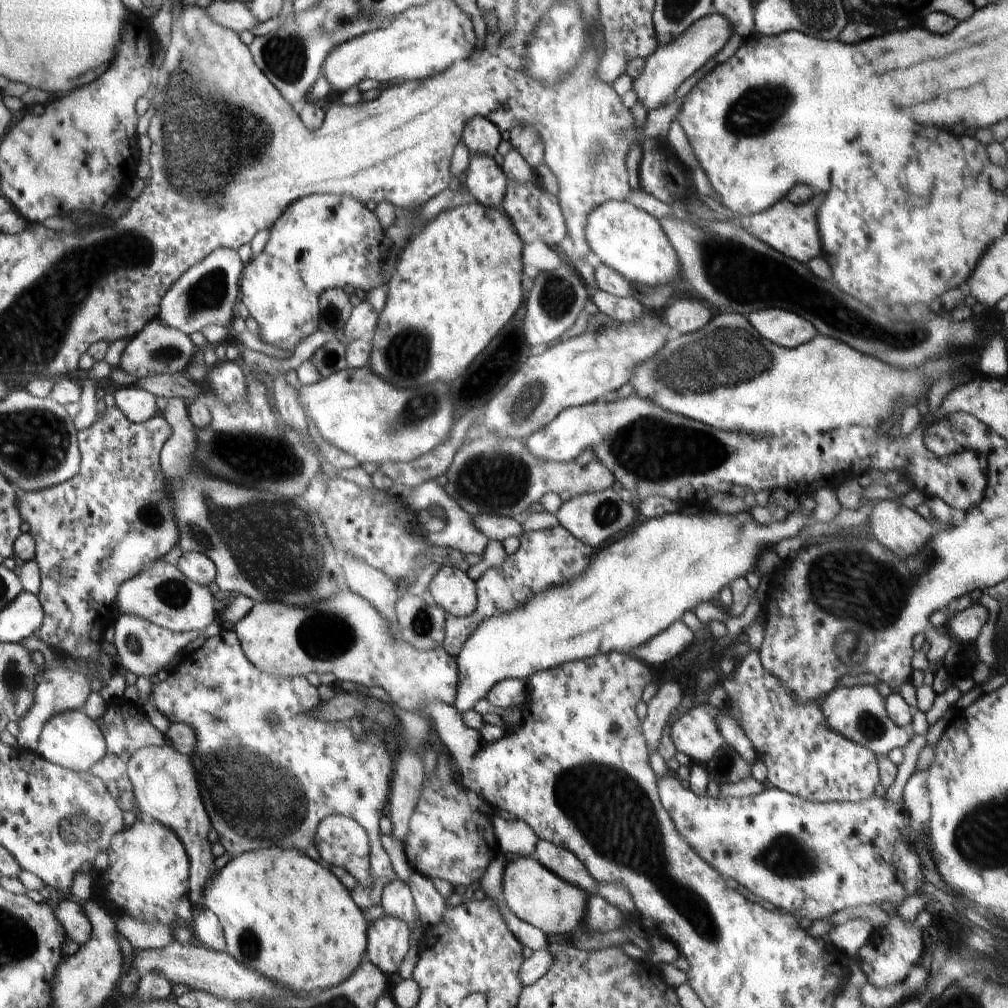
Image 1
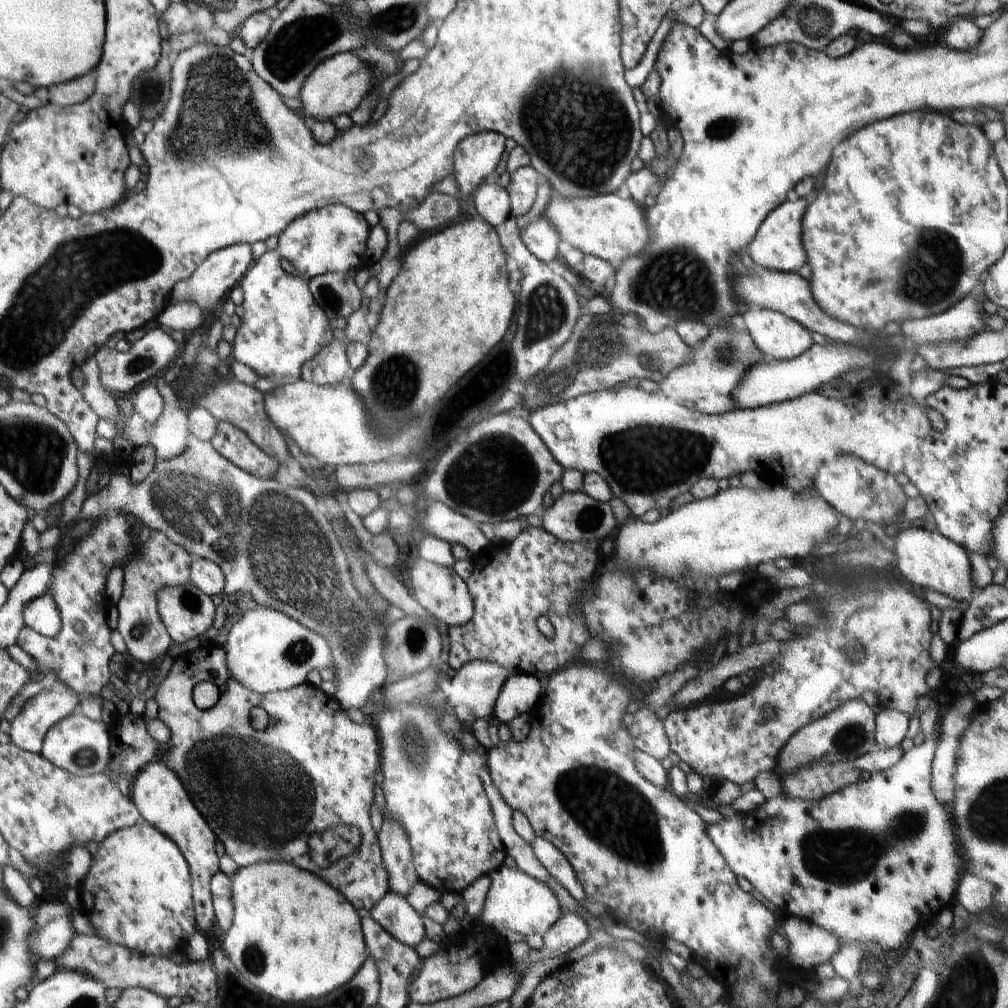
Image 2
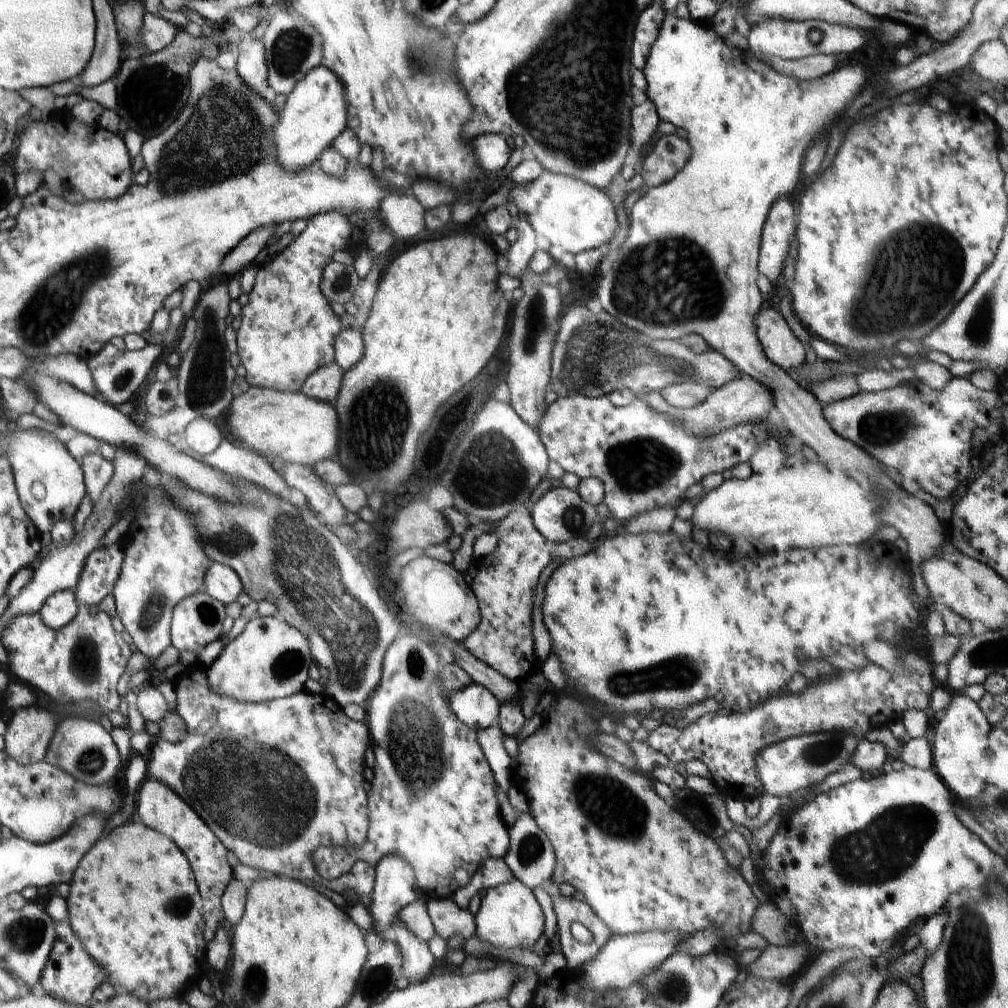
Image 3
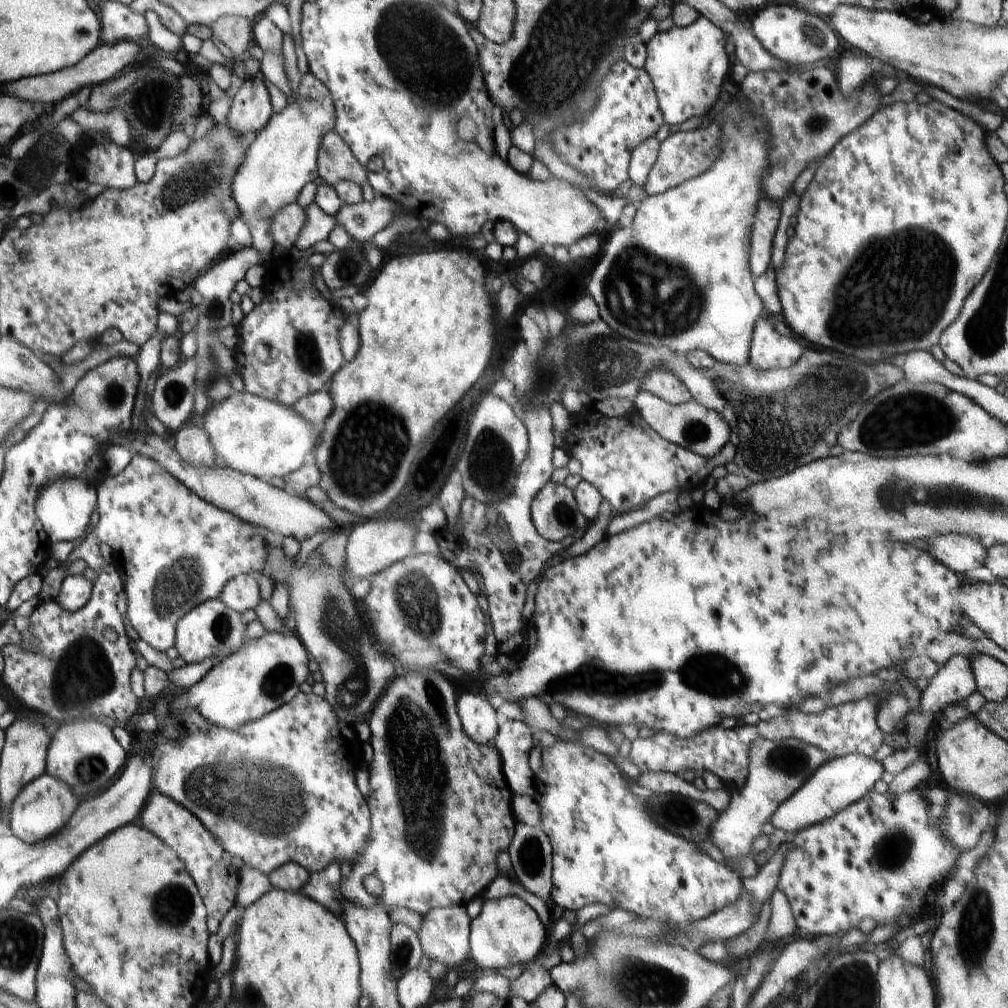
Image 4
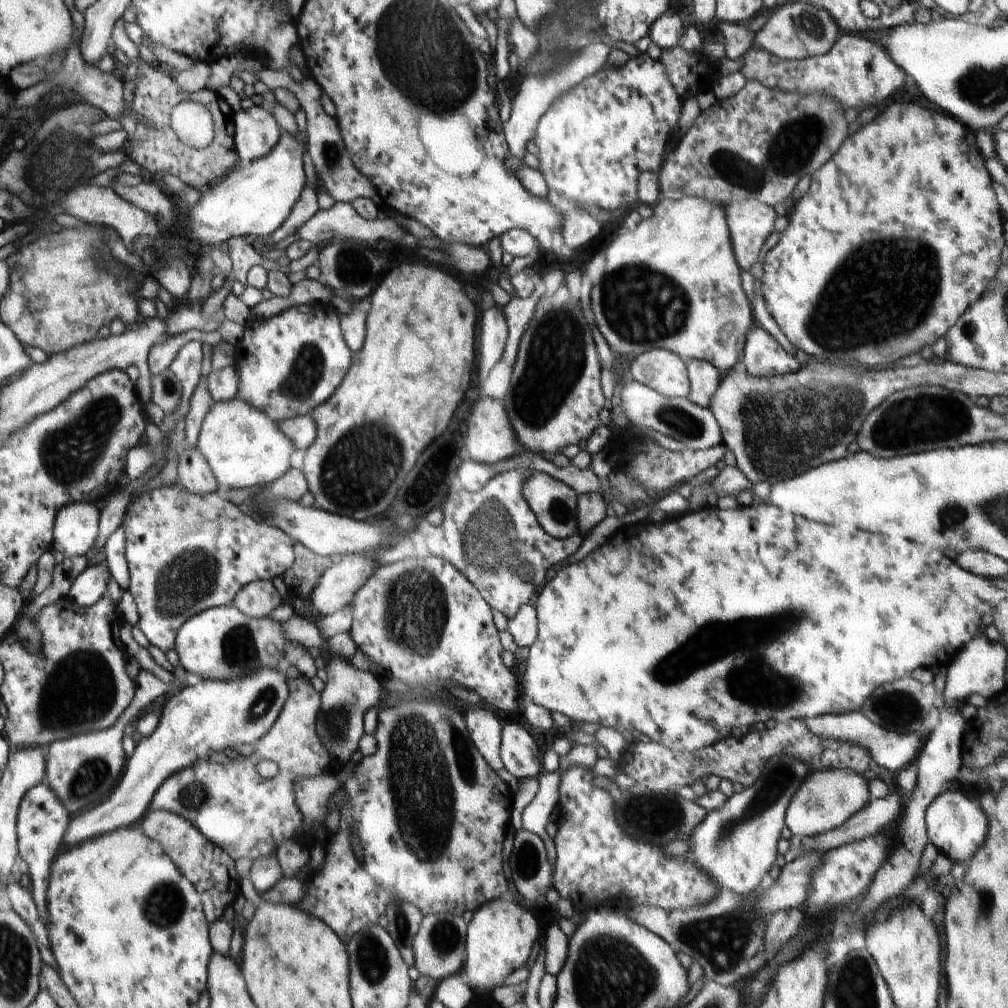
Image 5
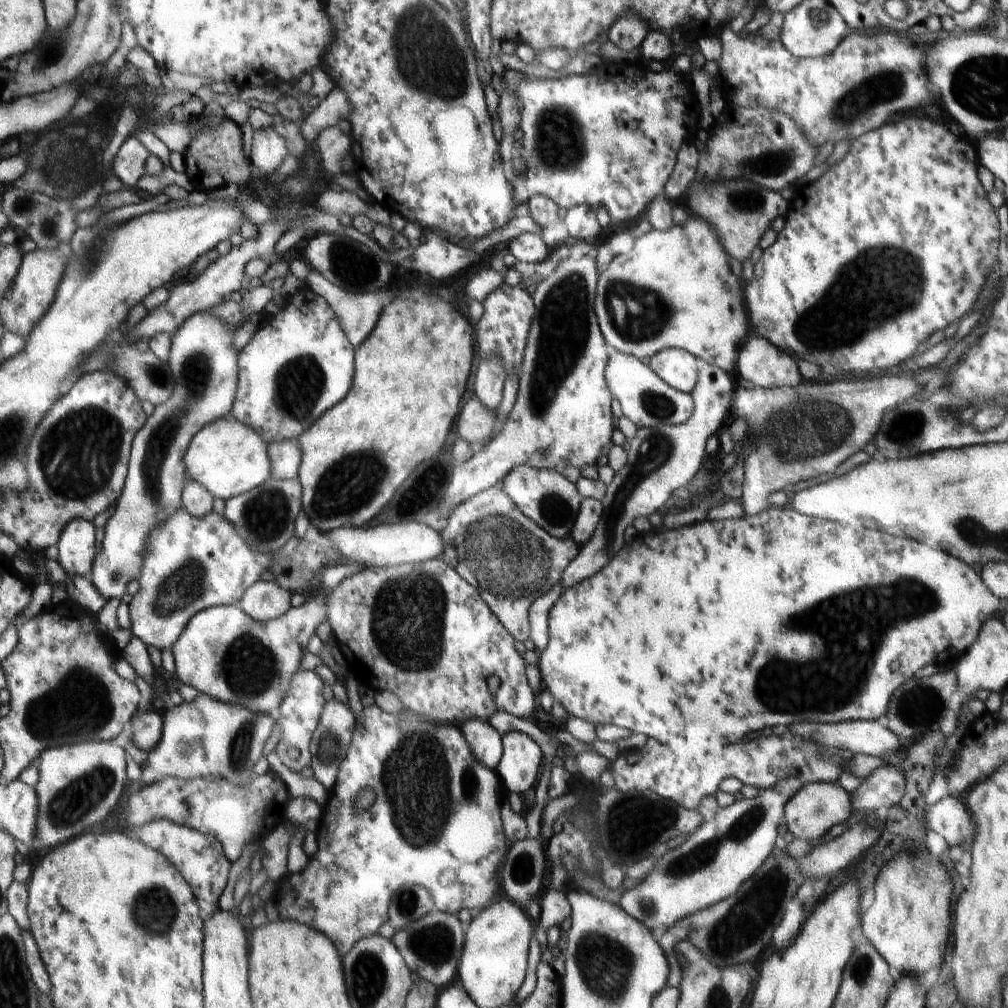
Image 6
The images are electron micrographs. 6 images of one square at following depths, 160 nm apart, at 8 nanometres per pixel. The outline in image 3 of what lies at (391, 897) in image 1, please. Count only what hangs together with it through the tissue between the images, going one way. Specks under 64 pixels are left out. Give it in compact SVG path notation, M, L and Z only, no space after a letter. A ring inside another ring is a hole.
M399 917L396 918L391 930L391 935L398 942L402 954L403 980L410 980L414 984L431 978L435 958L428 944L424 940L418 940L414 934L410 934Z

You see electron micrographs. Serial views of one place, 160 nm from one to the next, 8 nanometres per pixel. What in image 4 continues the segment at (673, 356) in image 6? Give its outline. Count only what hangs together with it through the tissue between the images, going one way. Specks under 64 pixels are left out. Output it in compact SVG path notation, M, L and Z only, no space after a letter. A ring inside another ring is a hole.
M650 369L641 378L641 390L651 392L664 402L679 405L691 399L690 391L684 383L668 369Z

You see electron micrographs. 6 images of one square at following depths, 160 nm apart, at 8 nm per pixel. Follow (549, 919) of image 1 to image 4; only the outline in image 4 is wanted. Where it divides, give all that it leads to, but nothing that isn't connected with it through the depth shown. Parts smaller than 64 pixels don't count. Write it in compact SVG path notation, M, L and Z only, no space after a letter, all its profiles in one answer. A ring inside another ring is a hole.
M517 896L484 899L482 911L469 924L469 953L484 972L495 972L514 964L532 963L548 938L549 930L526 901Z

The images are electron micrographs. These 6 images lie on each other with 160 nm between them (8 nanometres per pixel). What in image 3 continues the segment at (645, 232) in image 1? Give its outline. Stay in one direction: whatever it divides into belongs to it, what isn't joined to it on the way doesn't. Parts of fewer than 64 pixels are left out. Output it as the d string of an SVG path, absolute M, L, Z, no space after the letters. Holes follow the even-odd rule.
M545 171L538 180L528 184L526 188L516 185L514 190L510 190L509 198L514 201L518 211L522 210L522 212L528 214L536 234L542 234L544 238L548 238L552 245L562 246L564 251L571 252L574 255L581 253L583 250L598 249L602 242L610 240L618 224L613 202L604 193L604 190L557 173Z

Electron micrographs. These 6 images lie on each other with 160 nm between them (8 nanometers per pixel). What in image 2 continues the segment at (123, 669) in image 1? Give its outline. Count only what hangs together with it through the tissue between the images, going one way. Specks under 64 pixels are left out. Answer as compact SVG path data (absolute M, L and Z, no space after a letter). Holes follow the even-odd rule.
M158 531L142 533L139 540L141 553L123 568L122 595L116 605L119 612L117 629L126 643L130 663L145 668L145 664L154 664L160 656L164 656L168 646L172 644L157 604L161 598L161 590L190 581L192 555Z

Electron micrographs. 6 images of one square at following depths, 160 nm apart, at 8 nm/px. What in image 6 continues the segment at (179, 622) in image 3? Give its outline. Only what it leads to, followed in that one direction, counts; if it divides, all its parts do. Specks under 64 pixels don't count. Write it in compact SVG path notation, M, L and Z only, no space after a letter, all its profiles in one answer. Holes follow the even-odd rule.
M313 589L307 599L302 606L282 617L262 623L246 615L239 605L202 610L189 622L180 641L172 648L178 679L201 694L210 694L222 702L240 704L262 714L272 714L277 720L278 706L289 694L293 678L300 671L300 662L314 628L329 617L325 594L318 596Z

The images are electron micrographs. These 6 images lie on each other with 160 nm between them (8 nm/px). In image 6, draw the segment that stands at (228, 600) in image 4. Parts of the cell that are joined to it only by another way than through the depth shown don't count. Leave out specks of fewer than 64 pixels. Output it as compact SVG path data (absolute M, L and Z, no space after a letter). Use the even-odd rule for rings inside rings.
M262 577L244 595L239 606L250 618L267 622L282 617L290 608L290 592Z

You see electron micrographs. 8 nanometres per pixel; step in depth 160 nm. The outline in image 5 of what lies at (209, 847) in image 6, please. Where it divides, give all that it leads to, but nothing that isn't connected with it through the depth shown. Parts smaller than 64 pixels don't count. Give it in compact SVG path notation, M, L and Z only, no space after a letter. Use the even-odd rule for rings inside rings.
M149 811L139 825L154 842L162 842L165 853L198 891L205 903L205 914L211 924L223 916L224 908L232 905L242 892L241 879L234 868L234 858L217 843L210 842L188 819L172 811Z

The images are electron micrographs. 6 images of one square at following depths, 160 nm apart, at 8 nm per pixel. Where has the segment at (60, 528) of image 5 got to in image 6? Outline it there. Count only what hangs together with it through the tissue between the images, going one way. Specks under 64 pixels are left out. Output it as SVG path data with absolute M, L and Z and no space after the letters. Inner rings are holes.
M74 518L61 531L57 561L71 578L76 573L82 577L91 575L95 558L95 534L94 522L84 518Z

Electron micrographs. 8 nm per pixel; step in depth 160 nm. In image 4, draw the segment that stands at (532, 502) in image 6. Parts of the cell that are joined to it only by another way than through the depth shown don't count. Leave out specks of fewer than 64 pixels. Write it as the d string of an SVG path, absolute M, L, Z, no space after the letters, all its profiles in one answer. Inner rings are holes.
M551 480L534 497L531 515L538 534L553 543L576 536L588 522L578 508L573 490Z

